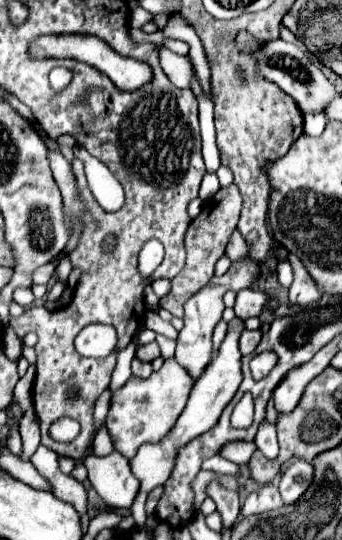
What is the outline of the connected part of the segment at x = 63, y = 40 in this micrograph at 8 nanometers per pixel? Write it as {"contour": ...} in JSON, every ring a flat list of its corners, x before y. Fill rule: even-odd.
{"contour":[[41,36,31,46,31,56,43,56,43,58,47,58,47,56,71,56,75,60,83,60,83,62,99,68,103,74,107,74,113,80,113,84,121,90,137,90,143,84,147,84,153,76,151,68,145,62,125,58,125,56,113,52,107,44,103,44,103,40,99,40,95,36]]}

